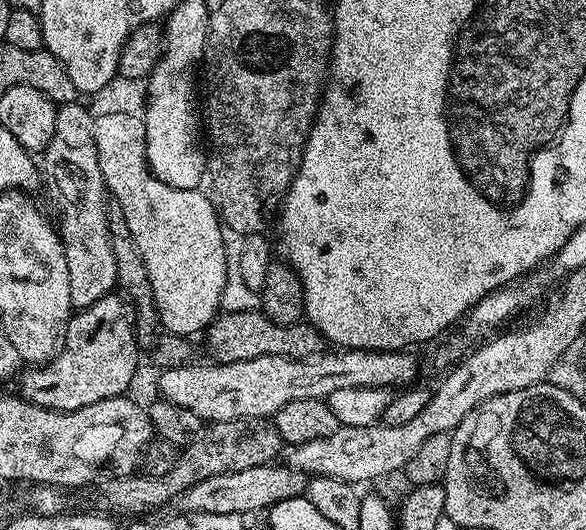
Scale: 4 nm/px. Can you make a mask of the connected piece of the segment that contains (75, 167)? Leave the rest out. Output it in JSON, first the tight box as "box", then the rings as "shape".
{"box":[42,103,117,310],"shape":[[[80,103],[62,105],[57,108],[54,119],[54,139],[42,151],[42,185],[48,188],[48,197],[60,212],[58,232],[64,243],[66,267],[70,271],[70,299],[77,310],[98,303],[98,299],[109,296],[117,288],[114,247],[110,243],[110,231],[106,211],[110,207],[110,194],[104,186],[102,167],[98,167],[98,147],[94,143],[92,130],[93,114],[88,114]]]}

